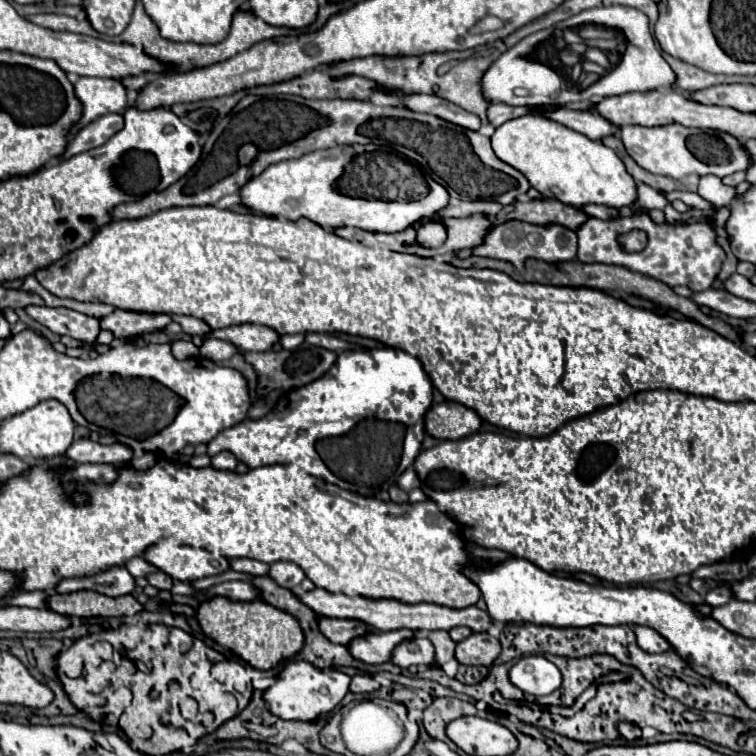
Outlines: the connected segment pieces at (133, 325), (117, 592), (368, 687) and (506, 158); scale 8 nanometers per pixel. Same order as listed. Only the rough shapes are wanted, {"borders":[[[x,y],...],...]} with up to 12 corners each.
{"borders":[[[116,309],[100,319],[114,337],[160,331],[170,315]],[[110,567],[90,577],[62,579],[58,593],[82,589],[120,597],[134,591],[126,567]],[[354,675],[352,693],[374,693],[380,685],[368,675]],[[542,115],[492,135],[542,197],[612,209],[638,199],[610,147]]]}

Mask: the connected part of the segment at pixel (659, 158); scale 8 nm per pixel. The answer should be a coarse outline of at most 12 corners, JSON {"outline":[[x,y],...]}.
{"outline":[[626,125],[646,171],[672,179],[746,171],[746,147],[722,131]]}

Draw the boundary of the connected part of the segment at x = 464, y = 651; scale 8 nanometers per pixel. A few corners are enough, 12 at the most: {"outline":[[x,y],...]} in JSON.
{"outline":[[488,633],[456,645],[462,665],[490,667],[500,641]]}

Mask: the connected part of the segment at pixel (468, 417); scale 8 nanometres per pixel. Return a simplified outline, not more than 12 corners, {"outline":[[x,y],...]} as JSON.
{"outline":[[456,401],[426,413],[426,433],[464,439],[478,433],[478,413]]}

